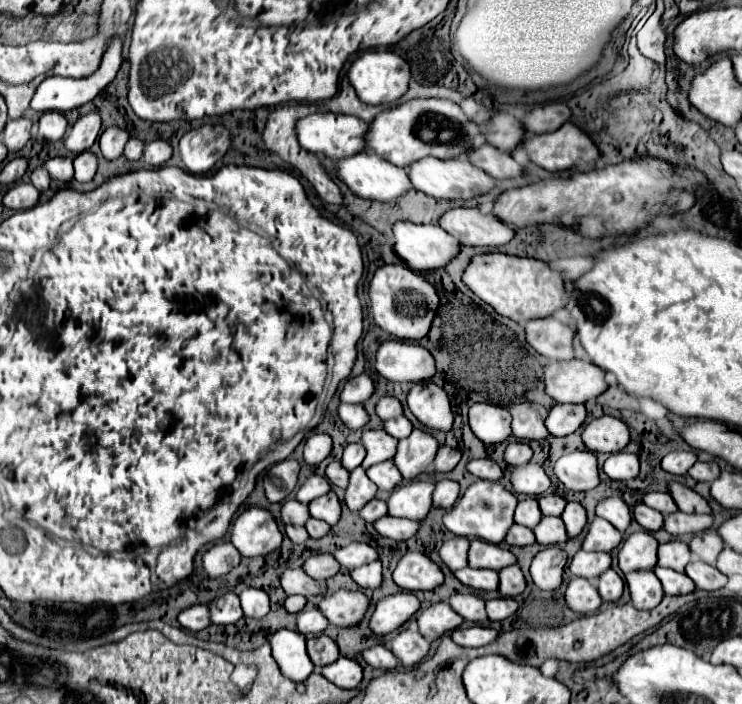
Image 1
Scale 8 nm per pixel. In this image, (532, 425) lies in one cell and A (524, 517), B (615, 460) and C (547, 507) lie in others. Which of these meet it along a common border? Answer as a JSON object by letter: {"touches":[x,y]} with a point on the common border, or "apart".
{"A":"apart","B":"apart","C":"apart"}

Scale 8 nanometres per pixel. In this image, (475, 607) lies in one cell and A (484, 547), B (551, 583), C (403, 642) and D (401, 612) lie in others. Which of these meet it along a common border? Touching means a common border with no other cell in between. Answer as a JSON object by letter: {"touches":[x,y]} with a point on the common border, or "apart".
{"A":"apart","B":"apart","C":"apart","D":"apart"}

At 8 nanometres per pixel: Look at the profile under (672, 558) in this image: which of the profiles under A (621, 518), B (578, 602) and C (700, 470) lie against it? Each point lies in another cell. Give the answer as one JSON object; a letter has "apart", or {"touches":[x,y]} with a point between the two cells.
{"A":"apart","B":"apart","C":"apart"}

